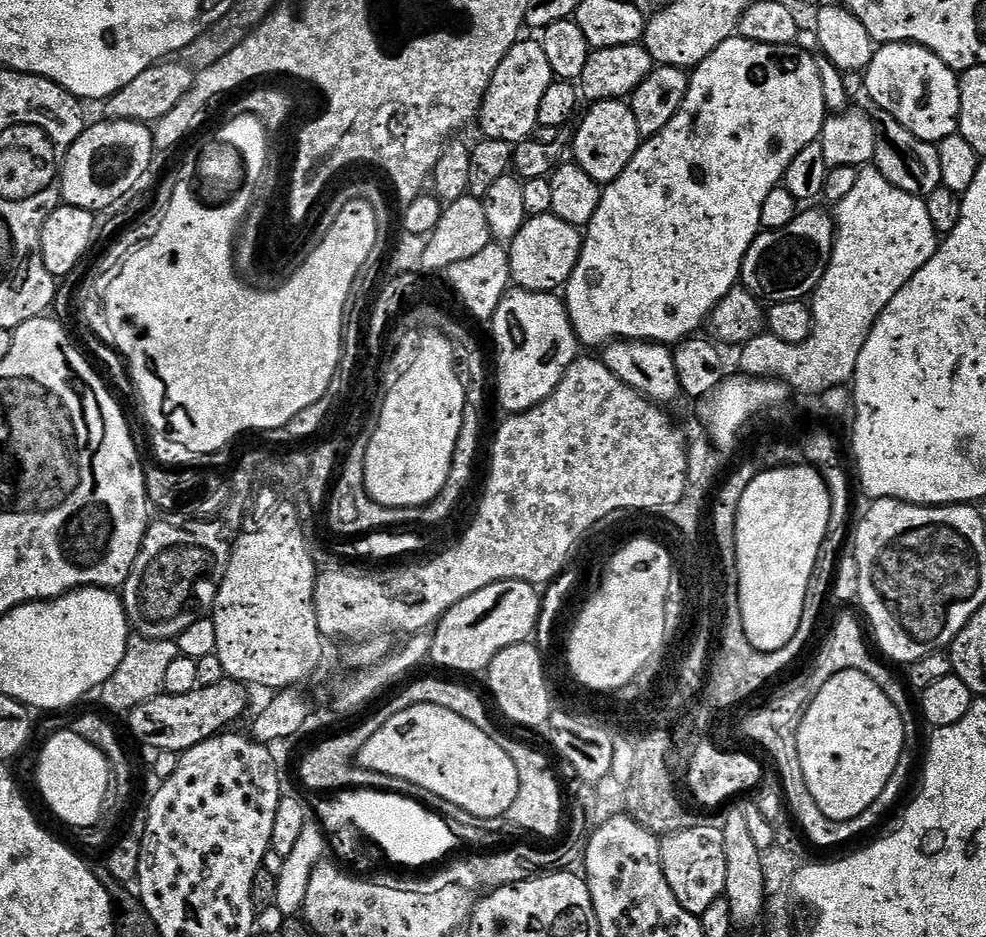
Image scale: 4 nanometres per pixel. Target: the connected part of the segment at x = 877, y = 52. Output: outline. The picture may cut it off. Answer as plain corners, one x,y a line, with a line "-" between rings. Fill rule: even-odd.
904,41
902,43
894,44
883,44
880,47
877,47
873,51
872,60
868,67
863,73
862,79
864,79
864,88
872,100
872,104
875,107
886,110
887,113
895,119
901,122
912,134
914,134
918,139
926,141
928,143
939,144
946,137
955,135
959,131
960,125
960,112
961,112
961,94
960,94
960,85
961,81
957,71
951,67
944,60
938,58
932,51
926,47
922,47
920,44
914,44
909,41

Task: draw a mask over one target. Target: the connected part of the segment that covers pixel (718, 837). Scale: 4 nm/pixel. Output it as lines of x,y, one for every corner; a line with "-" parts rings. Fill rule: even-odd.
708,823
673,835
665,835
662,840
662,856
670,890
674,890
678,902
688,912
704,913
715,899
725,895
726,846
723,842
722,827
714,828

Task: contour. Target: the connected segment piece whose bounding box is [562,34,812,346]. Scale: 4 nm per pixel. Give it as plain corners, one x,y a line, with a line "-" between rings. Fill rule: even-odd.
733,34
729,40
722,42
722,46
718,46
718,50
714,50
704,59
704,61
696,65
694,71
691,73
690,79
688,81
688,93
686,98
682,102
682,106
674,114
674,118
665,126
665,128
660,131
657,136
647,137
641,143
640,148
633,156
633,160
629,162
629,165
624,168
624,172
621,173
619,177
613,179
611,183
603,189
600,205
597,207
597,212
594,213
592,221
587,225
586,232
589,232
594,239
600,240
604,236
604,231
608,228
608,223
612,220
612,229
609,230
608,236
608,249
605,250
604,256
599,256
596,252
591,252
588,246
581,247
580,256
577,258
576,268
572,271
572,276
569,277
566,283
566,287
562,292
562,299
568,306
568,317
572,320
572,329
576,332
576,339
581,345
584,344
598,344
597,346
604,346
608,344
609,341
616,340
637,340
637,341
655,341
657,344
662,344
665,346
675,345
677,342
682,340
687,340
700,328
700,323
707,321
711,317
712,312
716,309
722,302
722,298
726,298
726,294
730,294
732,289
737,287
738,281
741,279
744,270
744,259
746,254
750,250
750,246
756,240
756,237
761,235
762,227
760,224
760,218
762,216
763,203
766,202
766,198
769,197
770,192
775,188
781,187
786,170
790,166
790,162
794,162
794,158
800,151
804,148
804,140
800,140
800,134
808,134
808,128
800,128
800,122
798,122
798,116
812,116
812,114
798,114
798,106
790,106
790,94
794,94
794,90
788,90
788,80
786,76
782,76
782,70
780,70
780,44
763,44
757,40
747,40
746,37
739,34

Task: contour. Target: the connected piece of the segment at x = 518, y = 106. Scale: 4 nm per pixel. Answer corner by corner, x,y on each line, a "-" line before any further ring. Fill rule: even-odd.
521,38
502,58
494,78
484,91
483,101
478,109
478,125
488,135
489,141
500,140
506,146
515,146
529,139
538,127
538,106
542,97
554,82
550,62
546,58
539,39

